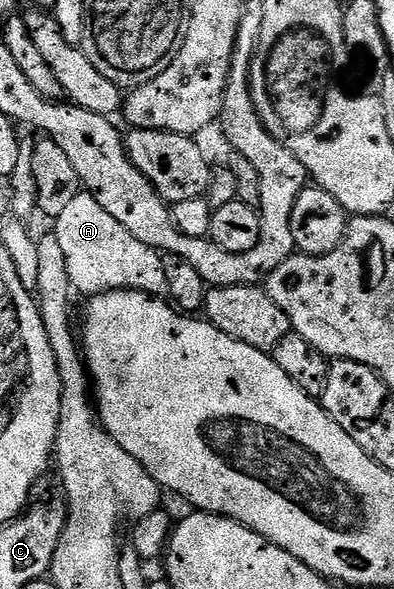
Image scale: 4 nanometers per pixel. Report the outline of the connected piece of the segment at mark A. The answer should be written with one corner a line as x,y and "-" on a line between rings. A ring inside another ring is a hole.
79,192
75,200
55,216
54,223
54,234
64,252
70,286
75,292
80,291
86,297
118,290
147,292
155,298
167,296
163,256
132,236
89,192

